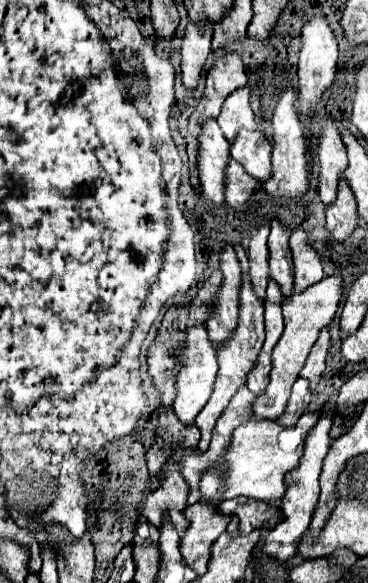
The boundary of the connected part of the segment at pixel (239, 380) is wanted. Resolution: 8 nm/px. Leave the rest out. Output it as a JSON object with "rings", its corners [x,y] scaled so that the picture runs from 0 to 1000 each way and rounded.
{"rings":[[[641,415],[636,419],[636,429],[641,429],[641,439],[647,439],[647,449],[658,456],[658,487],[652,487],[652,535],[647,535],[647,559],[630,566],[630,573],[620,576],[620,583],[603,587],[603,593],[592,597],[592,624],[598,624],[598,635],[592,635],[592,648],[587,648],[587,659],[582,659],[582,672],[565,686],[565,693],[554,696],[554,703],[543,703],[543,710],[533,714],[533,731],[543,734],[549,741],[549,751],[543,751],[543,762],[549,772],[565,768],[565,758],[571,758],[571,744],[576,744],[576,734],[587,727],[587,717],[598,717],[598,710],[609,707],[609,700],[620,696],[630,676],[641,676],[641,669],[668,659],[668,642],[674,635],[690,628],[696,621],[696,611],[717,590],[717,528],[712,528],[712,515],[696,508],[690,501],[690,491],[679,484],[679,473],[674,473],[674,436],[658,422],[658,415]]]}

